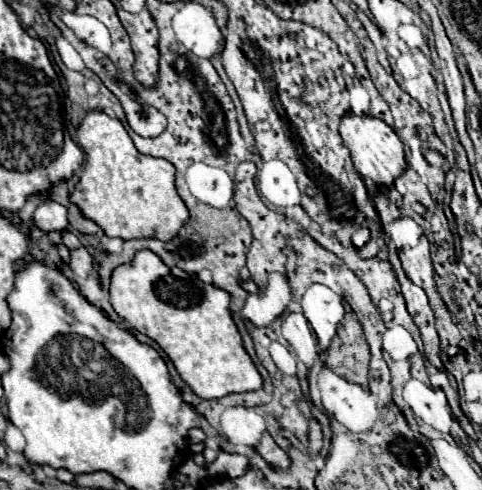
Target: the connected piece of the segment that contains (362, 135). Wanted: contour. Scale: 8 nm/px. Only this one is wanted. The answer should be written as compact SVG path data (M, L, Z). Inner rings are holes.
M347 113L341 119L339 133L341 133L345 145L349 147L353 165L361 173L361 177L369 177L377 185L391 187L395 183L395 179L407 169L403 141L397 137L397 133L385 121L375 119L375 117L367 117L367 115L359 117L359 115Z

